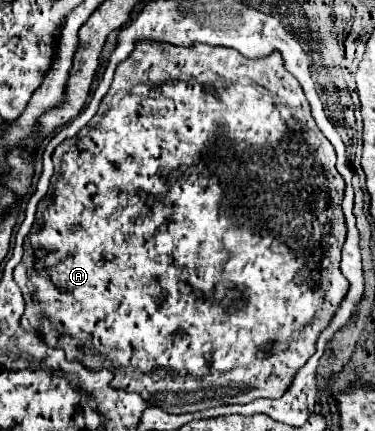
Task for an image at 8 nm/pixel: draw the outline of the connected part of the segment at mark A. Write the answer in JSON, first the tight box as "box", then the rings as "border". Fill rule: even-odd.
{"box":[17,41,349,387],"border":[[[139,41],[131,55],[115,69],[115,79],[103,97],[99,115],[95,115],[75,139],[67,139],[67,151],[61,157],[59,173],[53,177],[51,189],[39,207],[41,221],[35,219],[35,227],[31,229],[33,235],[27,235],[23,245],[25,253],[17,267],[17,279],[23,277],[19,287],[25,299],[21,327],[37,331],[49,347],[59,347],[59,337],[67,337],[67,359],[77,359],[91,371],[101,367],[109,369],[113,373],[111,387],[121,387],[121,377],[117,373],[129,377],[131,371],[143,371],[143,375],[147,375],[147,371],[151,371],[151,375],[155,375],[155,371],[167,371],[171,379],[207,379],[207,375],[223,375],[223,371],[231,371],[231,367],[267,363],[271,355],[309,359],[315,353],[315,339],[319,339],[323,327],[331,323],[331,315],[335,315],[349,291],[349,283],[339,269],[347,225],[341,211],[343,191],[339,191],[339,183],[331,179],[331,171],[337,169],[331,167],[331,155],[319,155],[323,143],[319,143],[319,135],[315,135],[311,109],[299,81],[285,69],[279,79],[259,79],[259,83],[255,83],[255,79],[247,75],[247,67],[255,67],[255,61],[259,63],[259,59],[247,59],[245,55],[239,55],[239,51],[231,51],[231,47],[211,47],[203,43],[195,43],[195,47],[171,47],[171,43]],[[163,73],[169,75],[169,79],[163,79]],[[119,91],[131,91],[131,95],[115,99]],[[295,115],[303,115],[303,119],[295,123]],[[307,143],[311,143],[315,155],[295,163],[295,155],[307,151]],[[261,211],[277,213],[263,213],[265,223],[261,227]],[[287,231],[303,231],[303,235],[295,237],[307,239],[291,245],[287,243]]]}

